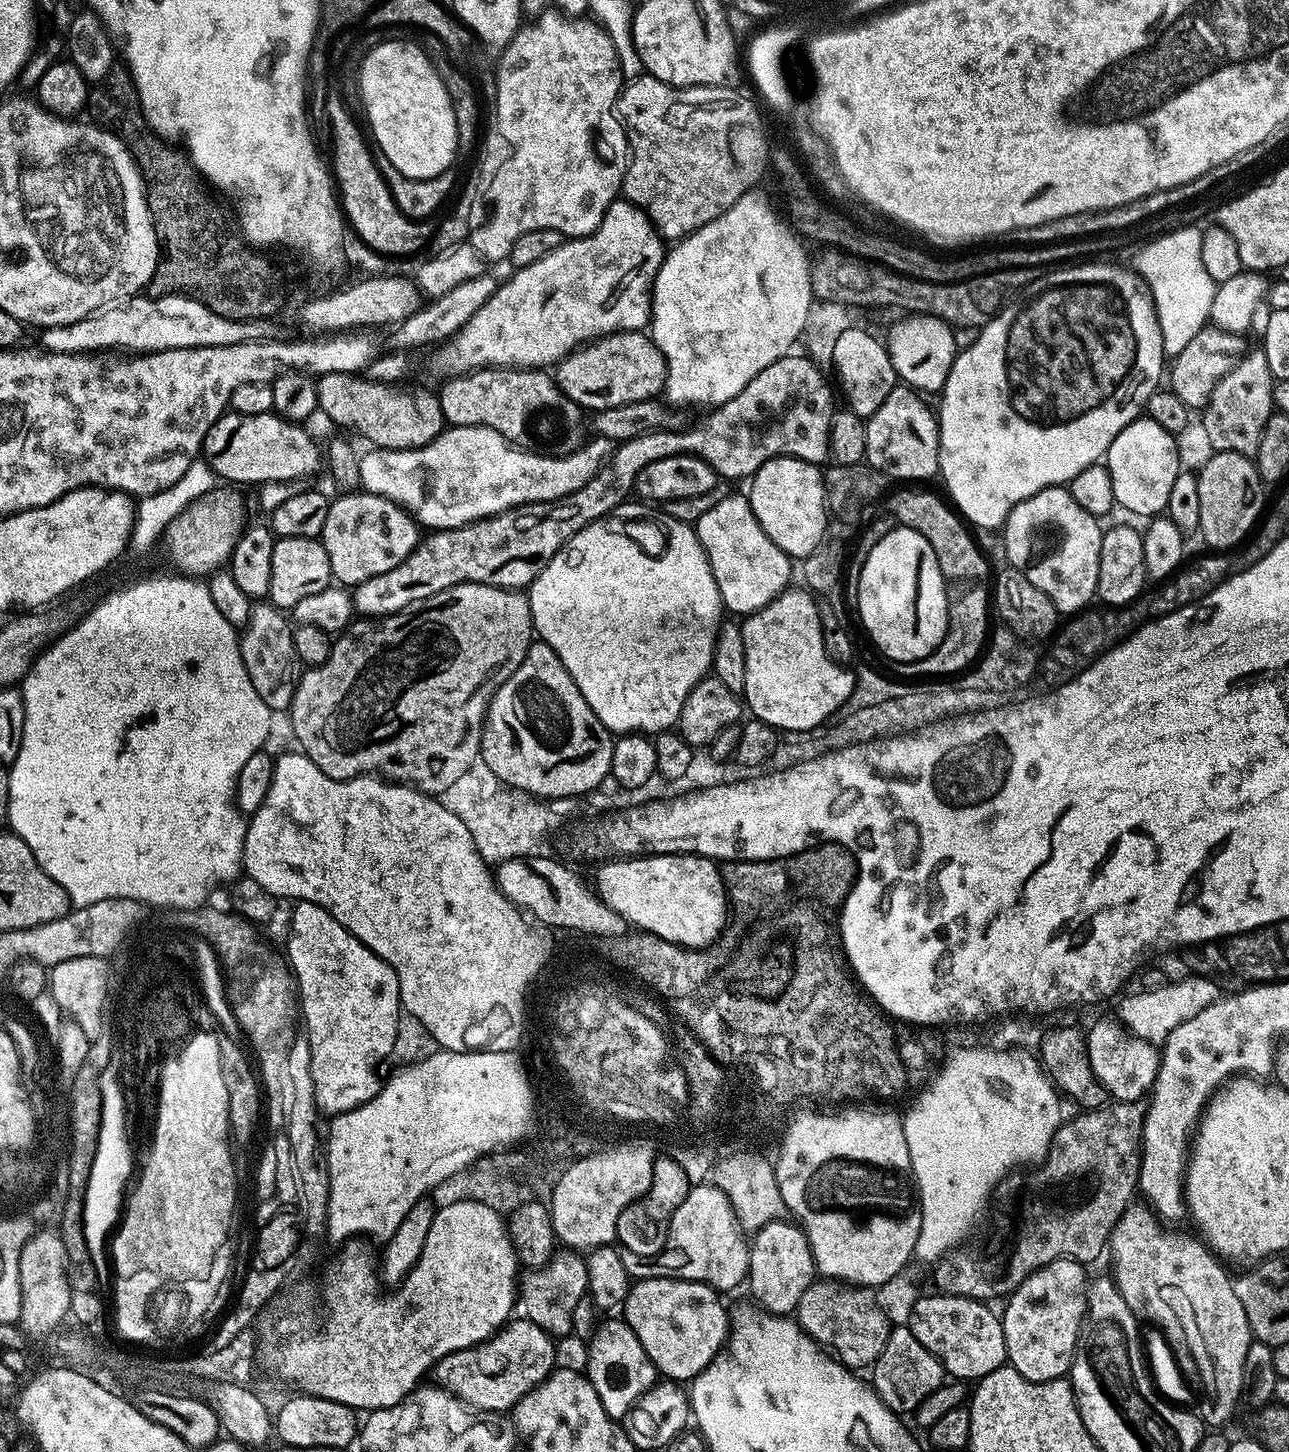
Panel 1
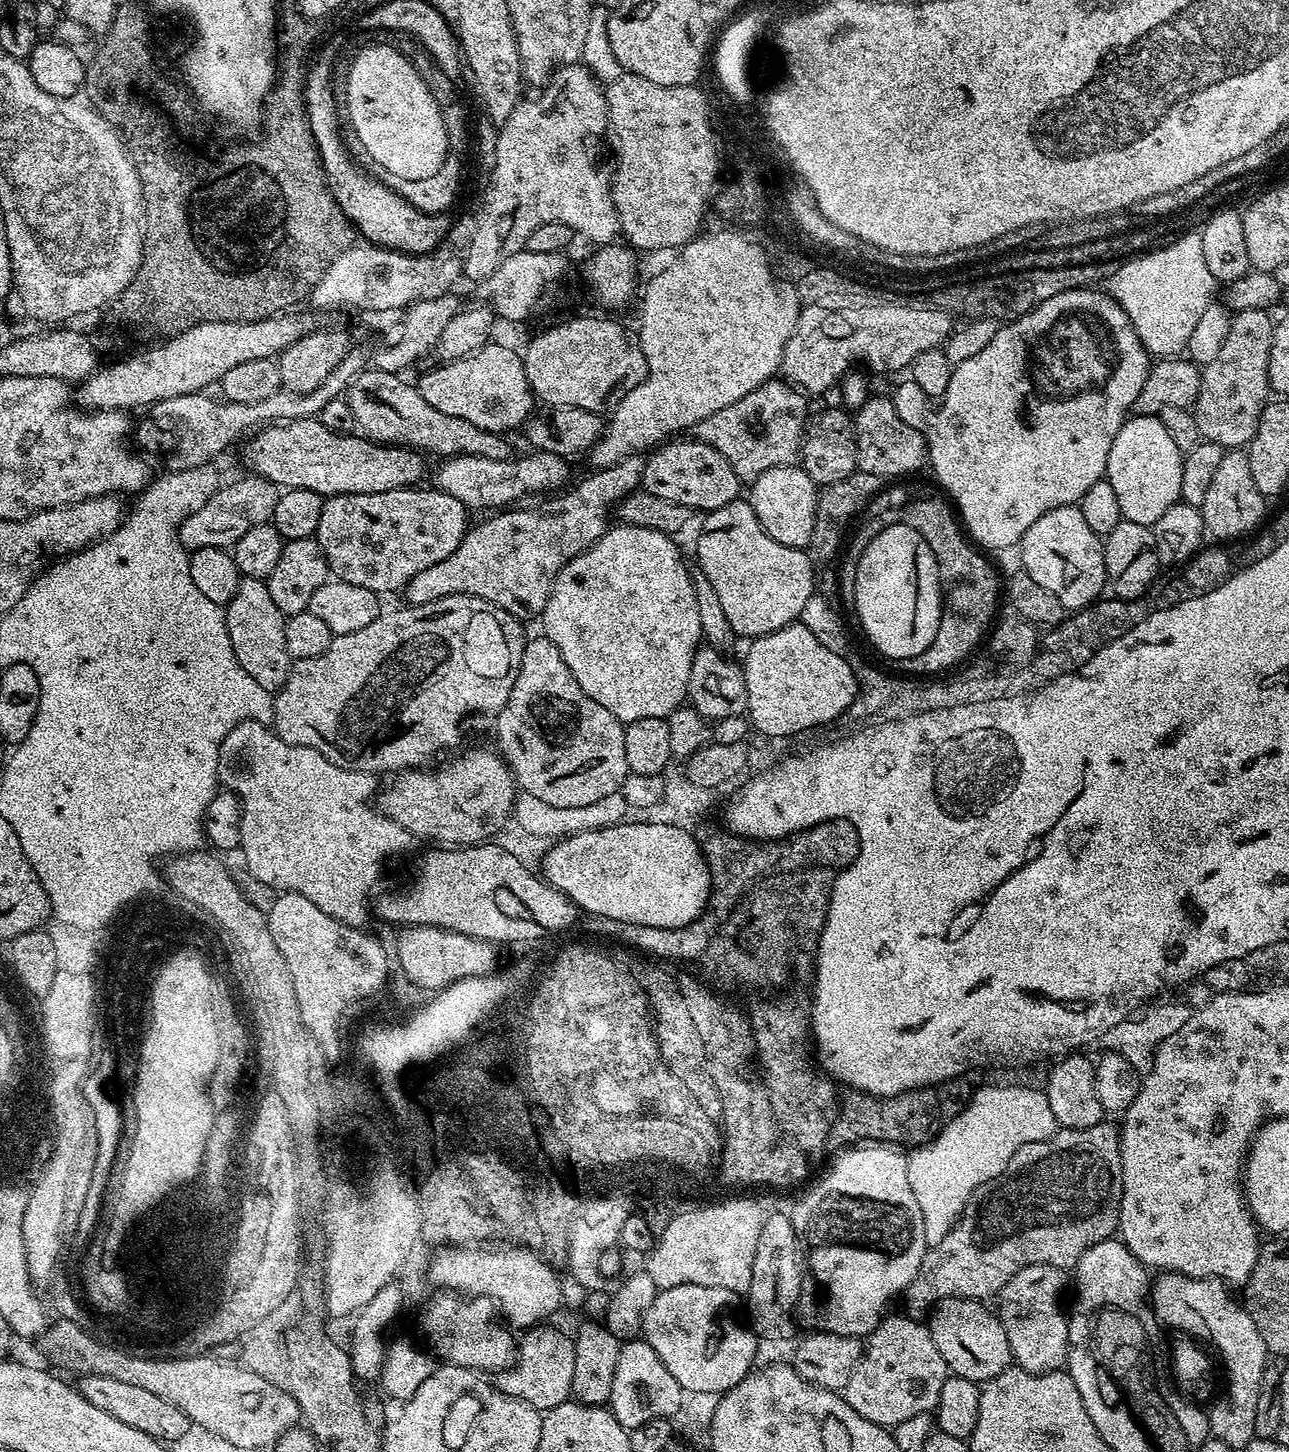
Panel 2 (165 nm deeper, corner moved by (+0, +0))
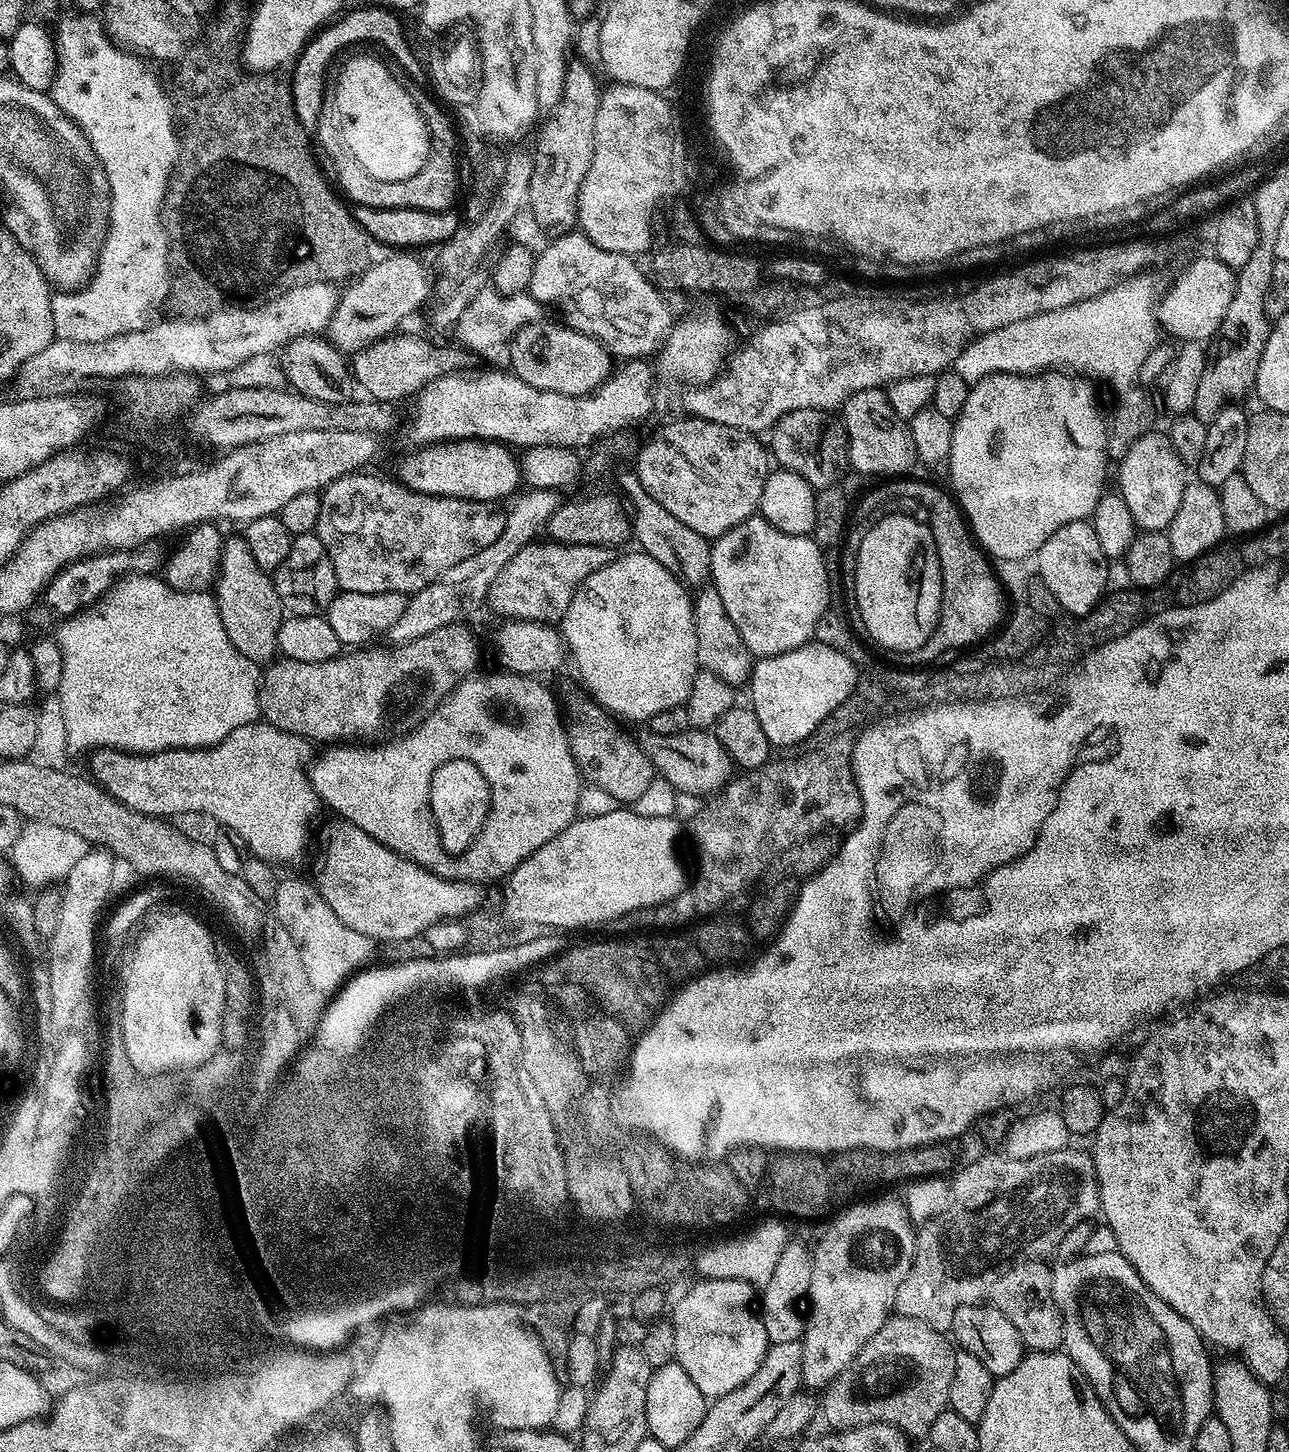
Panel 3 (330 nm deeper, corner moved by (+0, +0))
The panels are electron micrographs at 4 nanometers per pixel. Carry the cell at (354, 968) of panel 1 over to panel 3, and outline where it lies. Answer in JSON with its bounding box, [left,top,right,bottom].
[274,879,374,989]

